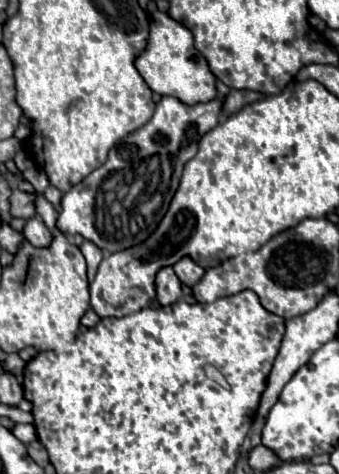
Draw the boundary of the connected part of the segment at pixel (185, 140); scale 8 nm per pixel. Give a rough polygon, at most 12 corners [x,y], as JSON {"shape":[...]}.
{"shape":[[162,97],[62,195],[56,221],[118,253],[156,231],[224,101]]}

